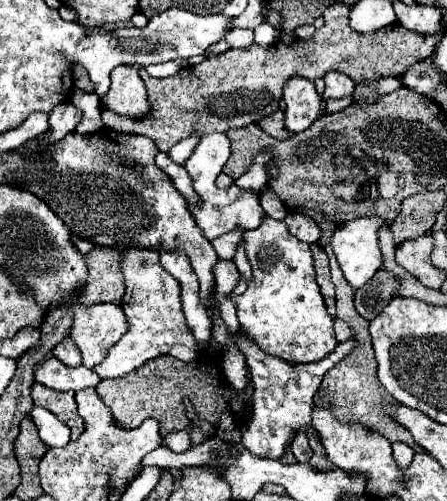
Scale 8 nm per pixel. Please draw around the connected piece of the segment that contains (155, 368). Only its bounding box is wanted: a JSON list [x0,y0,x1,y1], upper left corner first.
[95,349,255,437]

